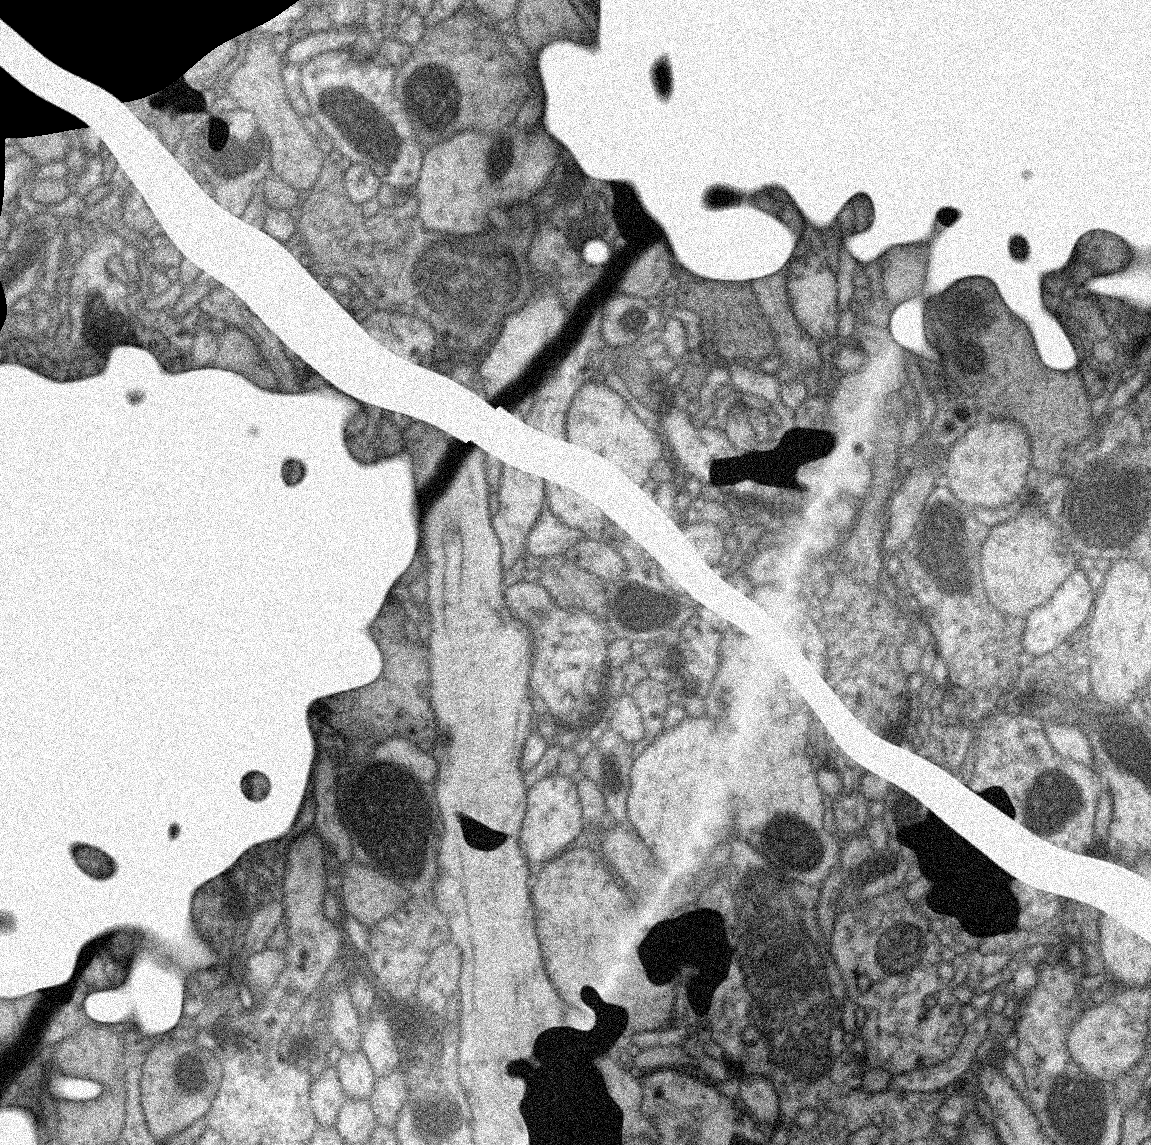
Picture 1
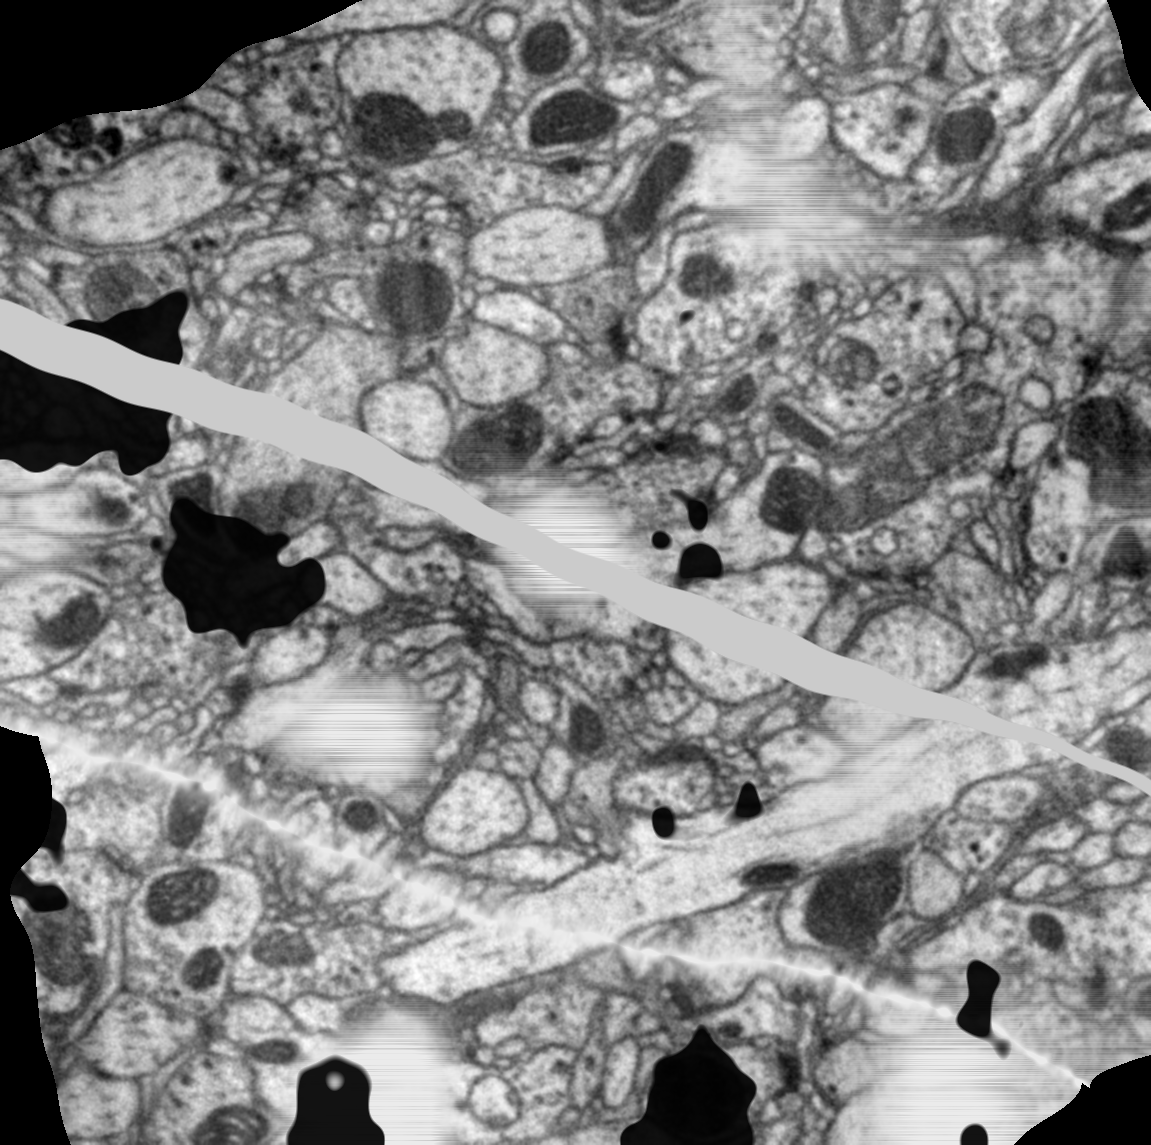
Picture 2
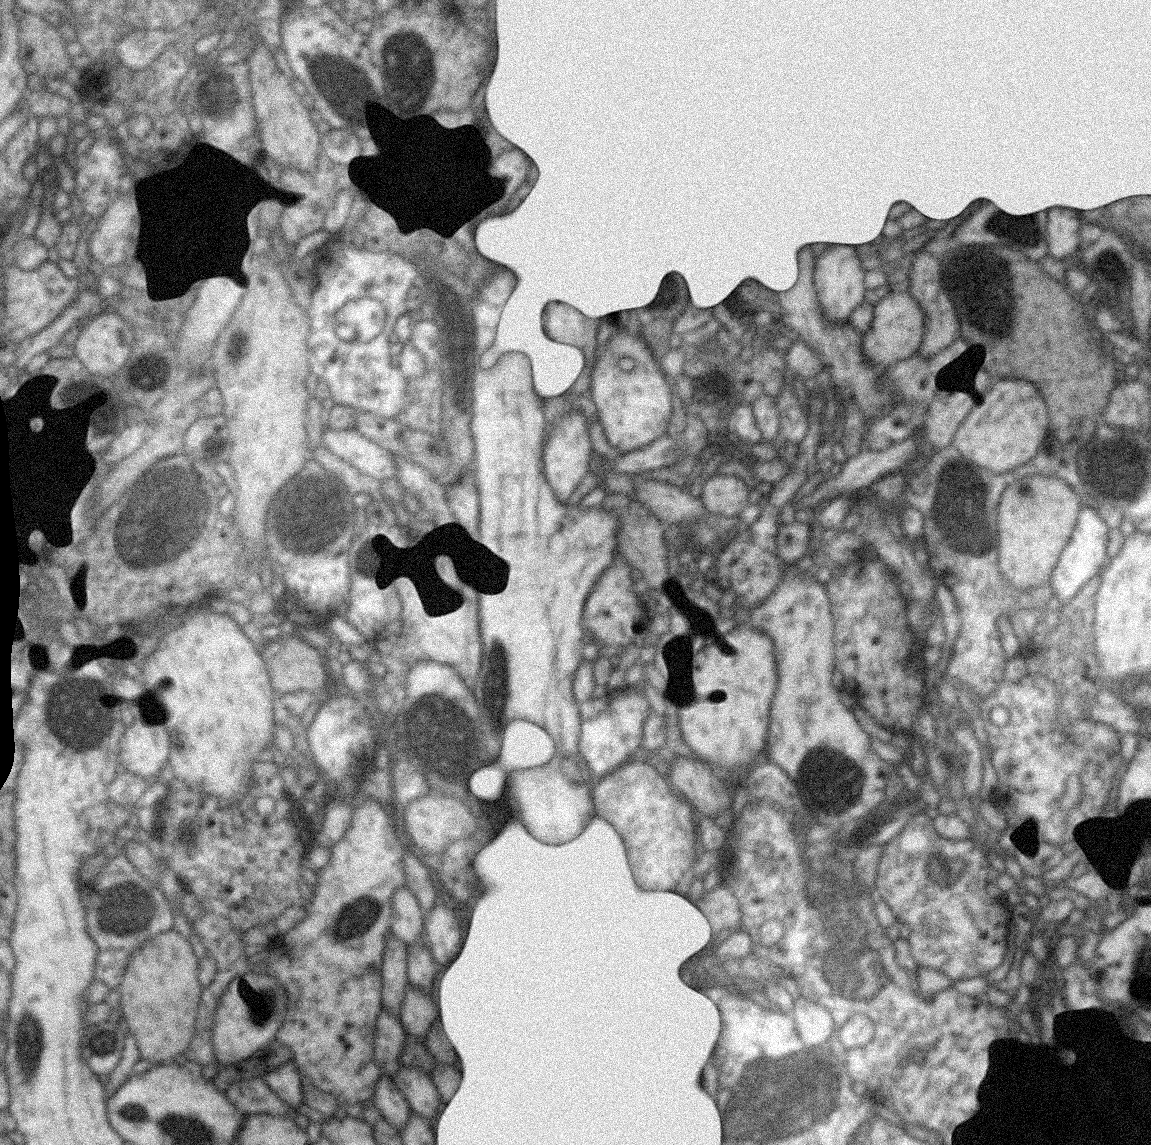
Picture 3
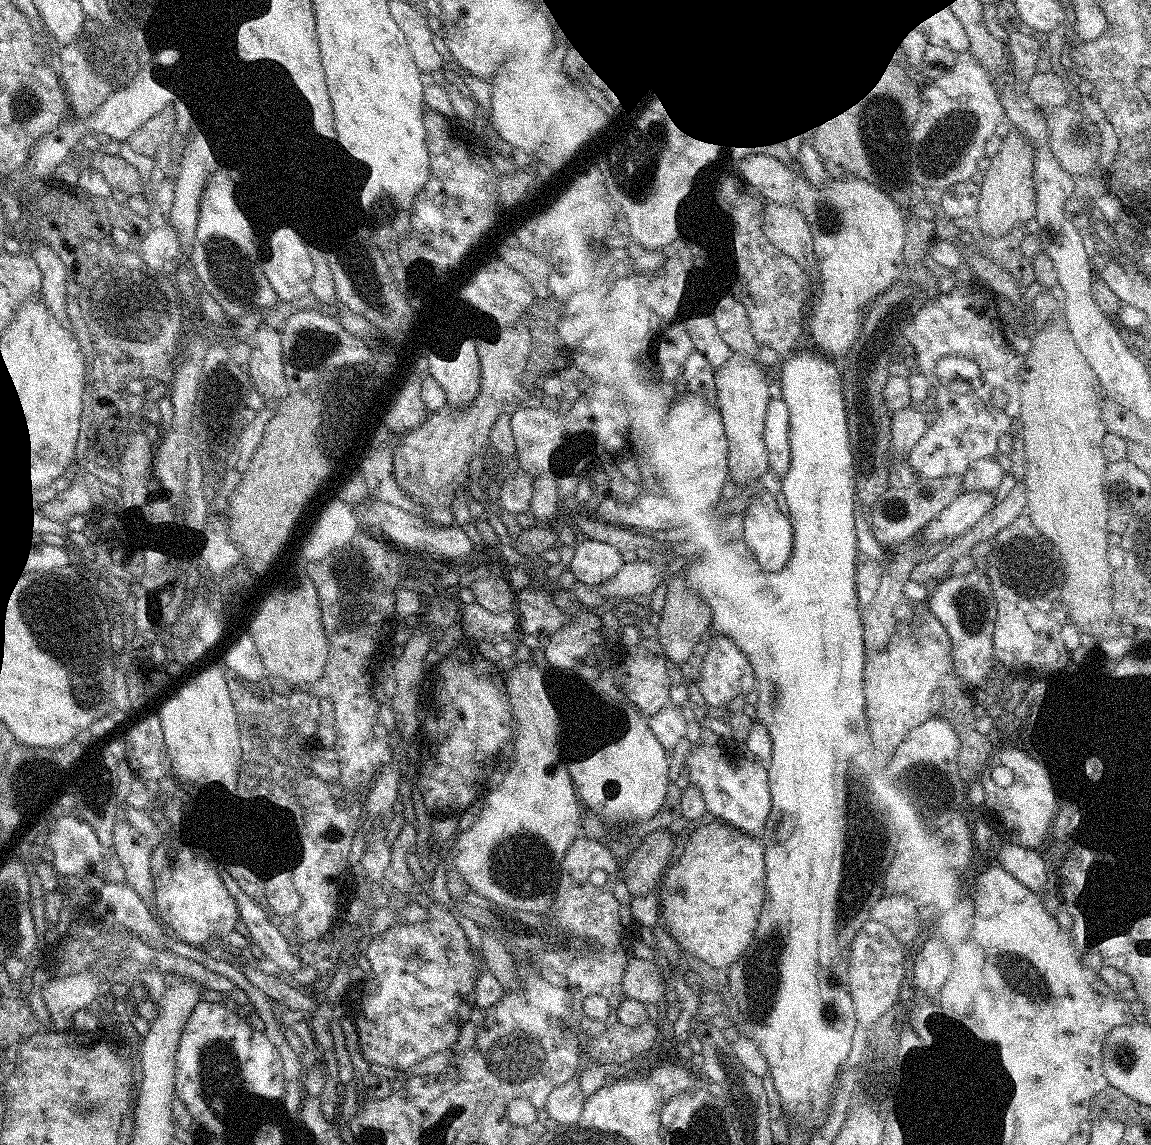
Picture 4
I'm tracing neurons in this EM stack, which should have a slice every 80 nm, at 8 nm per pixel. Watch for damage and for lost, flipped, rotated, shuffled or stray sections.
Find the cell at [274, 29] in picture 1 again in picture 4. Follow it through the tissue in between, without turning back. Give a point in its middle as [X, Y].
[1039, 11]

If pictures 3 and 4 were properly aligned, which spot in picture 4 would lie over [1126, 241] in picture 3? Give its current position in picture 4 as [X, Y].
[202, 365]

